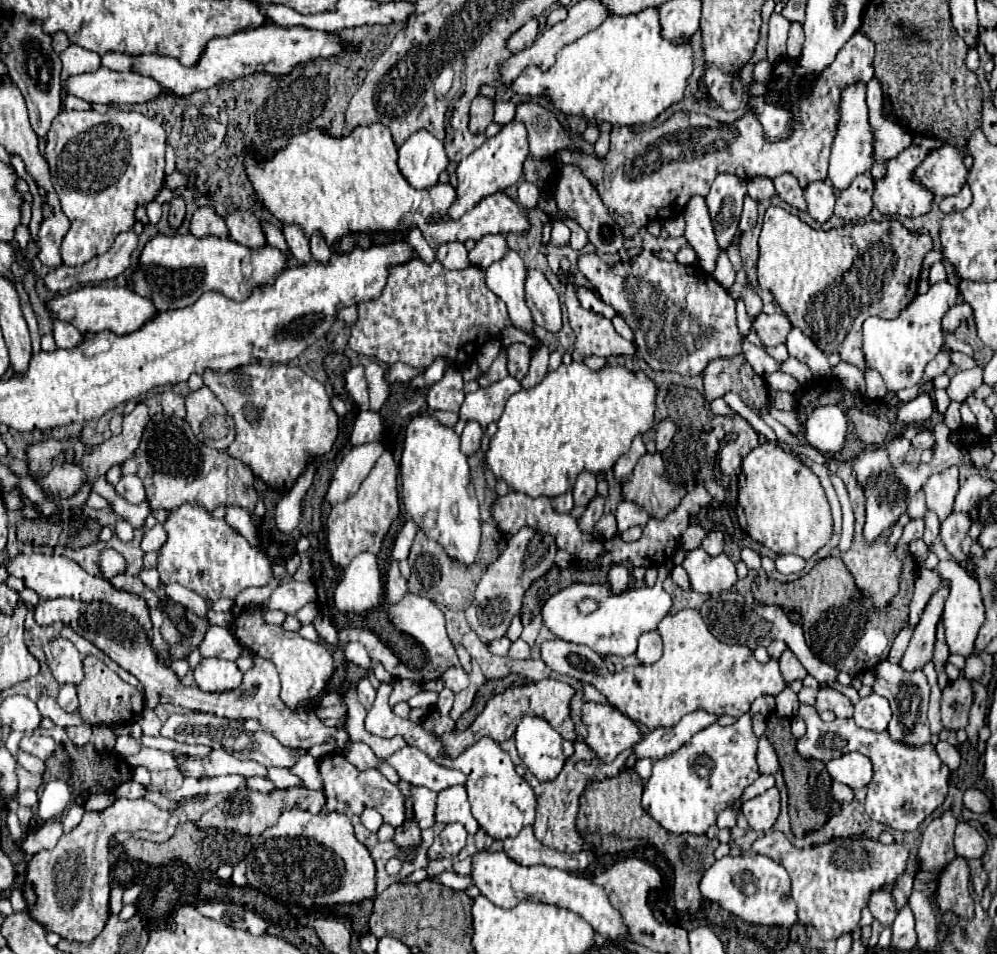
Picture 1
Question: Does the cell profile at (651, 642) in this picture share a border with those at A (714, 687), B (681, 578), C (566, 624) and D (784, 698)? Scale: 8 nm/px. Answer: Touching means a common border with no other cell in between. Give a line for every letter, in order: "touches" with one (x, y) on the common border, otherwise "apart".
A: touches (662, 653)
B: apart
C: touches (639, 638)
D: apart

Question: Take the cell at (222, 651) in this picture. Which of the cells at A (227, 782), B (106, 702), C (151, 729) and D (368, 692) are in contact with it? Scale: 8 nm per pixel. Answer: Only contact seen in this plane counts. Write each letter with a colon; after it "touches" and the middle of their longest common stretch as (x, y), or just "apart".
A: apart
B: apart
C: apart
D: apart

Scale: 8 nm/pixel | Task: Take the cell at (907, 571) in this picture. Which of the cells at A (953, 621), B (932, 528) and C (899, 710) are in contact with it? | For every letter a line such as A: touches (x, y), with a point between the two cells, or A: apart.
A: apart
B: apart
C: touches (878, 662)

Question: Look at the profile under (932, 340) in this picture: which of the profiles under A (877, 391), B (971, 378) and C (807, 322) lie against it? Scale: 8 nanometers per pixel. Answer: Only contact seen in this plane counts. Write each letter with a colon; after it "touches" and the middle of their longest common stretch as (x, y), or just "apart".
A: touches (880, 376)
B: apart
C: touches (881, 317)

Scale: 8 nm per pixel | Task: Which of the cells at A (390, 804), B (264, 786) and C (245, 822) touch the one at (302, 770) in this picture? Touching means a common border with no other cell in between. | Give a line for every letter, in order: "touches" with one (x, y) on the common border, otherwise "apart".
A: touches (320, 775)
B: apart
C: touches (311, 788)

